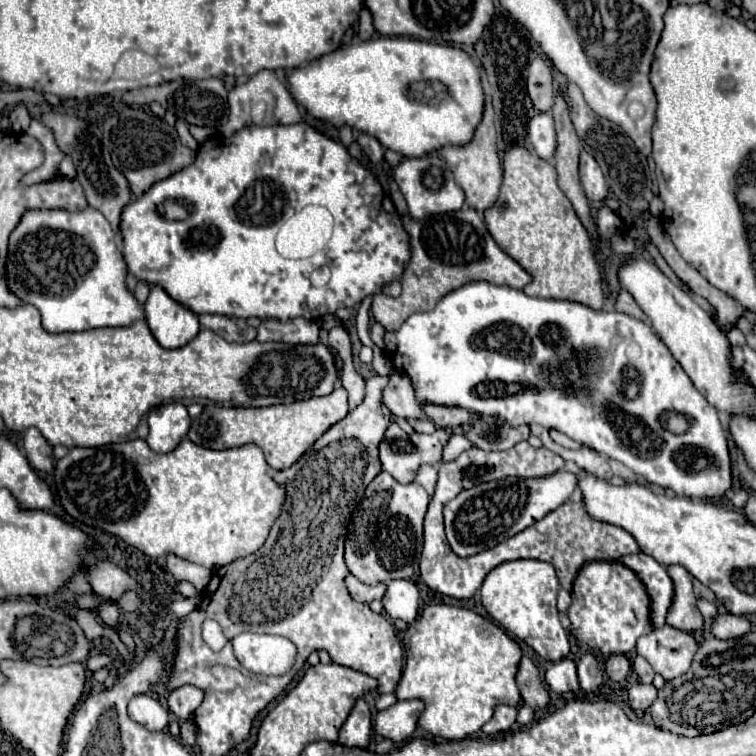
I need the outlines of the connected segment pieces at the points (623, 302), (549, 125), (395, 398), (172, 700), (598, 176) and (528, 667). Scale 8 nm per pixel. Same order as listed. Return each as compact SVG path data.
M620 290L618 300L616 300L616 310L618 310L618 312L624 312L624 314L628 314L628 316L634 316L634 318L646 322L646 324L650 324L648 316L642 312L642 308L638 308L638 304L634 304L634 298L632 298L630 292L626 292L626 290Z
M536 114L528 124L528 138L540 158L554 160L556 132L554 132L552 114Z
M392 372L390 384L384 388L384 404L392 414L406 420L426 420L426 414L414 396L410 378L402 372Z
M188 684L182 688L176 688L168 696L168 708L180 720L190 720L200 702L202 702L202 690Z
M586 150L580 154L580 180L588 200L604 200L608 196L608 184L602 176L602 170L594 156L590 156Z
M524 656L520 662L516 682L518 682L520 694L522 694L522 700L526 706L530 706L534 712L548 706L548 702L550 702L548 688L544 684L538 668L534 666L534 662L528 656Z

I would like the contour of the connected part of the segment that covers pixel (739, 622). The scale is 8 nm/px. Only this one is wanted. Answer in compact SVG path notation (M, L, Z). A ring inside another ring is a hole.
M718 614L712 622L712 634L720 640L730 640L738 638L750 632L750 622L744 616L734 616L734 614Z

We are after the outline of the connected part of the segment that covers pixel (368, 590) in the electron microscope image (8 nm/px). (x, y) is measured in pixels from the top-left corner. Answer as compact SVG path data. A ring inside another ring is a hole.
M352 574L346 576L346 588L350 592L350 596L358 602L372 602L372 600L380 600L386 592L386 584L374 584L374 586L368 586L368 584L362 584L360 580L356 580Z

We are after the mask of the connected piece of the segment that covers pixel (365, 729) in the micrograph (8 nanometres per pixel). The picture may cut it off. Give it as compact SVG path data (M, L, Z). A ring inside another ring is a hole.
M360 698L356 706L352 708L350 716L346 718L344 726L340 728L340 738L338 742L344 746L358 746L366 748L370 742L370 732L372 732L372 718L370 718L370 708L368 704Z

